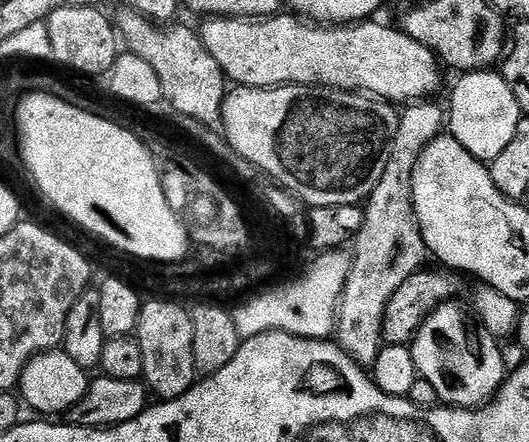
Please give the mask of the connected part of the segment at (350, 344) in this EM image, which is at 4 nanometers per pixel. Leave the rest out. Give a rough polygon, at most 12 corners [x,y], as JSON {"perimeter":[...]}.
{"perimeter":[[402,109],[349,252],[337,343],[360,366],[385,346],[398,287],[429,256],[411,170],[445,128]]}

